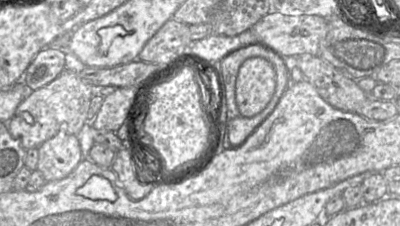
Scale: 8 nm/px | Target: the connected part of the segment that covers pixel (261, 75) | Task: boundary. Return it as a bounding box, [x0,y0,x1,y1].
[236,57,276,118]

